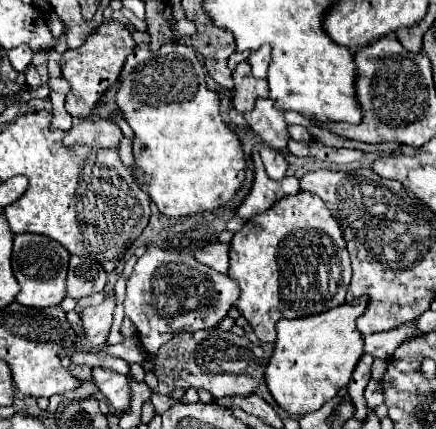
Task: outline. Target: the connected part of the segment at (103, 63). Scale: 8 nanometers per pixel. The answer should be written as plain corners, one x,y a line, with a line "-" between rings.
104,23
98,27
94,35
78,49
68,49
62,53
60,67
64,79
72,85
66,97
66,109
74,119
90,117
92,109
102,101
102,95
118,81
120,71
124,67
124,59
134,51
136,43
132,41
132,33
122,23

